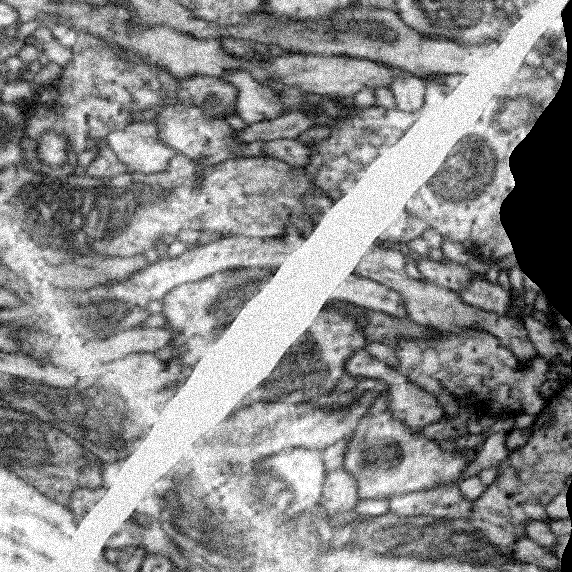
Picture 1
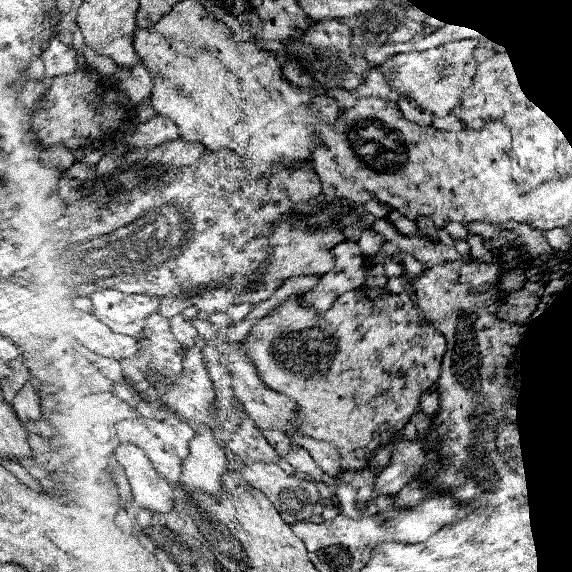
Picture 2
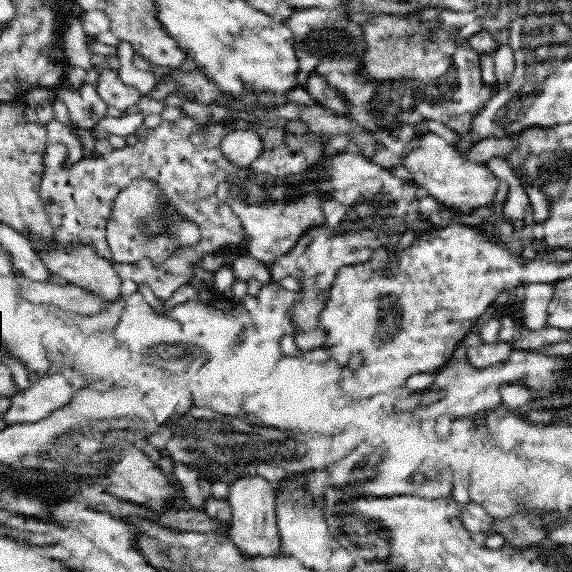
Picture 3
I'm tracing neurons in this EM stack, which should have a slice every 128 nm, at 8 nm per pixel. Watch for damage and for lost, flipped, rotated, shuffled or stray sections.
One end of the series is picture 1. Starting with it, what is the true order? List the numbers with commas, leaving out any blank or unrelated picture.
1, 3, 2

